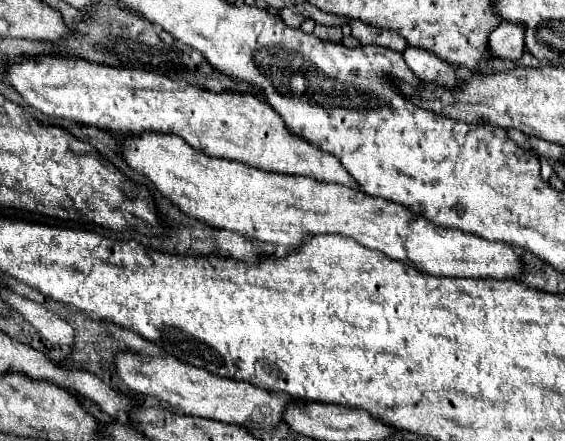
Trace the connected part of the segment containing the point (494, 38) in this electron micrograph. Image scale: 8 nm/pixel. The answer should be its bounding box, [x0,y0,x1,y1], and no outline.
[489,21,525,61]

